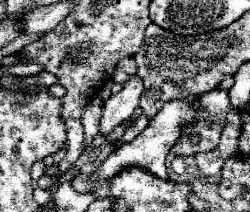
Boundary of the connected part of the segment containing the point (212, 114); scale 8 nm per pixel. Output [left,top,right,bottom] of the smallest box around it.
[172,88,232,156]

